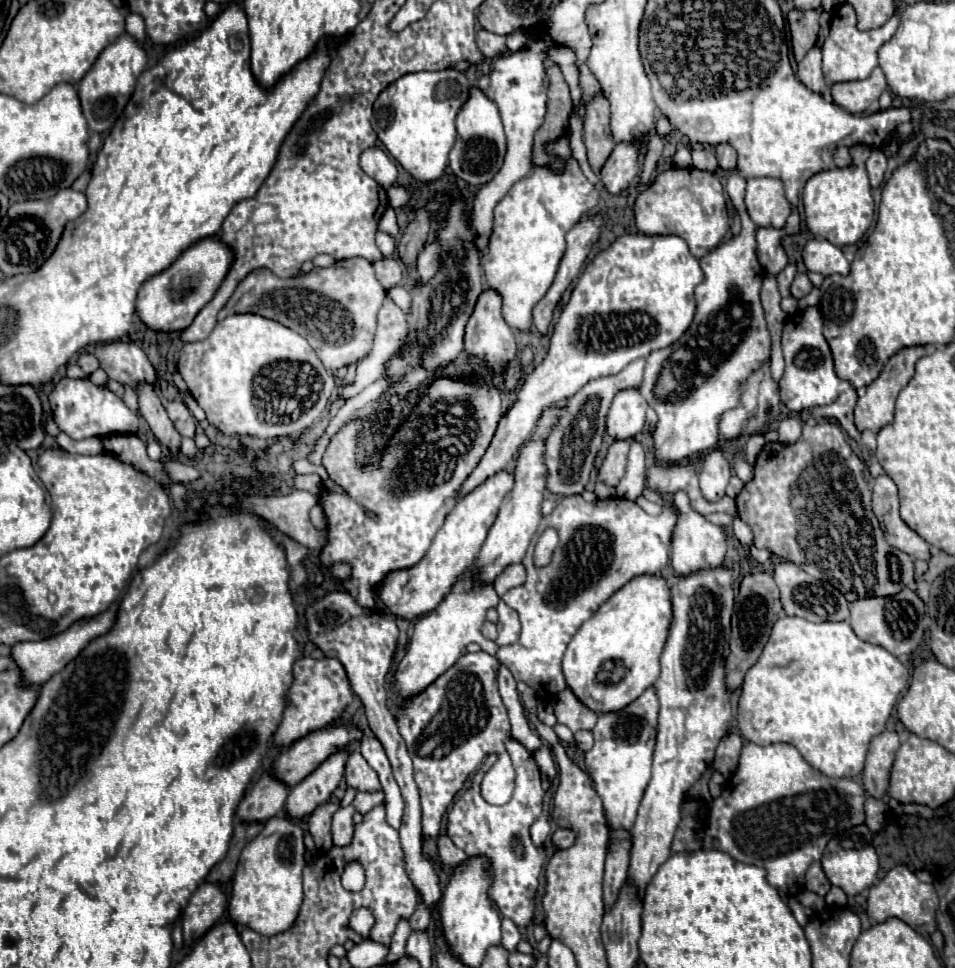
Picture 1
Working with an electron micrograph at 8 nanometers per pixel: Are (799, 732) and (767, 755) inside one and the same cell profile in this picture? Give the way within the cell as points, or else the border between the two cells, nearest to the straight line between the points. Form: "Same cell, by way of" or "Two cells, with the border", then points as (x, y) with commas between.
Two cells, with the border (753, 742), (758, 744), (758, 746), (770, 746), (770, 744), (777, 743), (792, 744), (802, 755)

